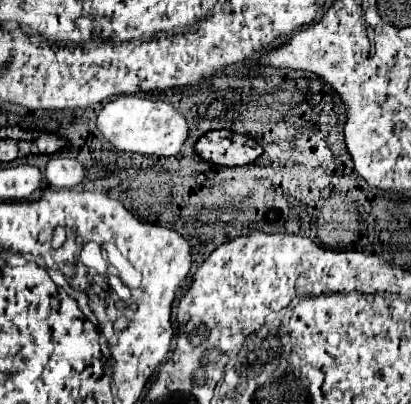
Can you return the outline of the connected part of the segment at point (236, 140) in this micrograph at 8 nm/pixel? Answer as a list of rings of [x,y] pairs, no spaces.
[[[212,130],[196,144],[202,160],[218,166],[244,166],[262,154],[262,146],[254,136],[236,134],[232,130]]]

